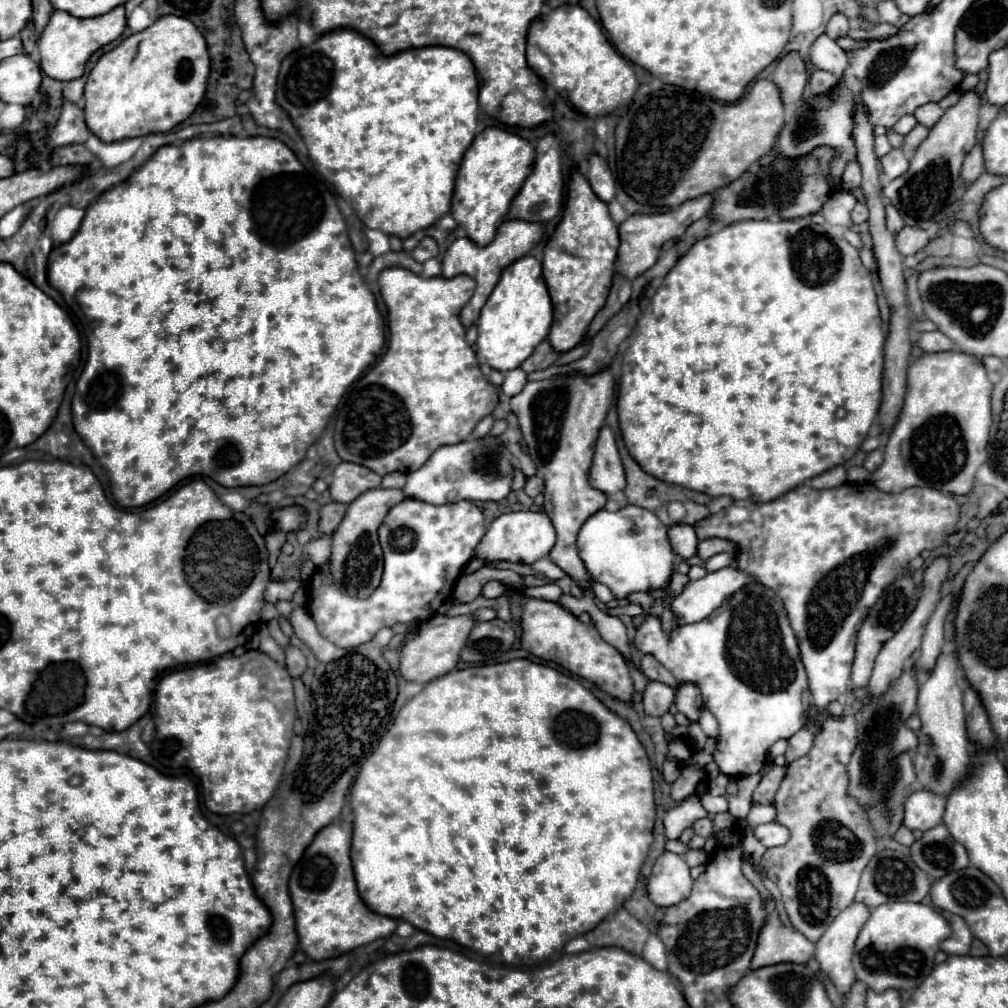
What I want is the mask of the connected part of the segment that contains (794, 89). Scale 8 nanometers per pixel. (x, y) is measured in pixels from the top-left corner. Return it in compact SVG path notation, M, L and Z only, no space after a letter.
M797 51L787 53L775 67L773 81L781 89L781 99L785 105L791 105L801 99L807 85L807 69Z

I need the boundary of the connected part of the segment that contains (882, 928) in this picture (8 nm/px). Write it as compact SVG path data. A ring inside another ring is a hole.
M895 901L879 905L871 911L855 941L853 969L857 979L881 993L885 989L913 991L933 969L935 953L941 941L951 935L951 927L939 909L925 903Z

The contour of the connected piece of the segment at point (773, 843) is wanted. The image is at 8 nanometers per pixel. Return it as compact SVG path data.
M763 823L757 825L753 829L753 835L765 845L765 847L777 847L777 845L785 845L785 841L789 841L789 829L785 829L783 825L773 823Z

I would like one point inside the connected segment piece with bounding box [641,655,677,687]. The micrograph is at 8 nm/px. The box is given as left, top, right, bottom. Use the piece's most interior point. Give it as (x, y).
(655, 671)

